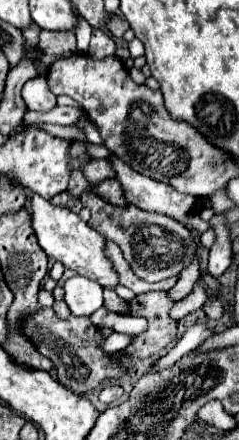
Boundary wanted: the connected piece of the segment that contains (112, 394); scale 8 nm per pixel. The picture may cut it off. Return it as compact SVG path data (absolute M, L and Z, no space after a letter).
M114 385L114 387L104 387L104 389L100 391L98 399L100 399L100 403L102 403L102 405L112 405L114 401L118 401L118 399L120 399L120 395L122 395L122 387Z

